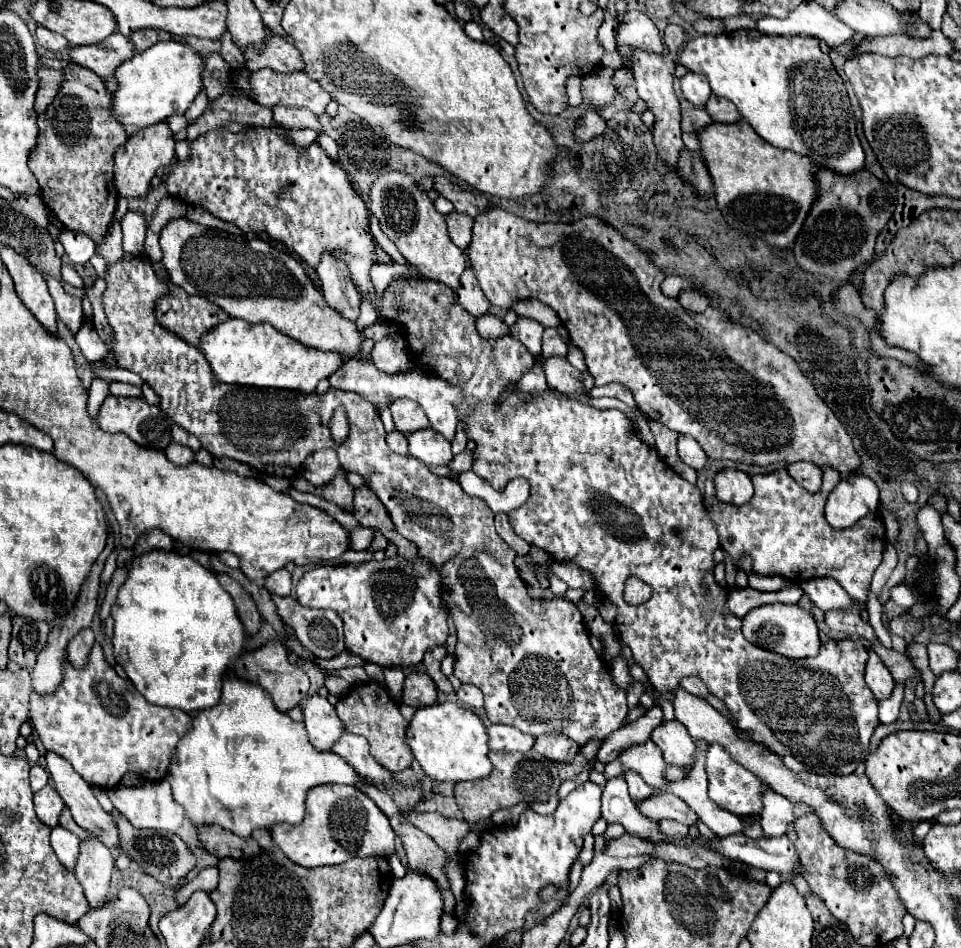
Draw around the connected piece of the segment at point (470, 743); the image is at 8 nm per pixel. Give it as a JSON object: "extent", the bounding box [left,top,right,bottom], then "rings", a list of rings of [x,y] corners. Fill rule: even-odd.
{"extent":[406,703,492,781],"rings":[[[436,703],[416,711],[410,727],[406,731],[408,745],[418,759],[420,767],[430,779],[436,781],[474,781],[484,779],[492,773],[492,763],[488,759],[488,733],[482,719],[458,703]]]}

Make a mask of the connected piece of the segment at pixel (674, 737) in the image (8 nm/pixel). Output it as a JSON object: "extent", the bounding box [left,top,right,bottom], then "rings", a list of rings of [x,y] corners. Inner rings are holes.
{"extent":[650,721,694,765],"rings":[[[666,721],[660,727],[656,727],[650,735],[650,741],[654,741],[660,751],[664,753],[666,763],[674,765],[692,765],[692,753],[694,753],[694,741],[688,735],[686,727],[680,721]]]}

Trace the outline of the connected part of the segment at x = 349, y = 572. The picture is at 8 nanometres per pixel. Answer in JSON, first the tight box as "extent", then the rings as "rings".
{"extent":[296,561,450,669],"rings":[[[366,561],[366,563],[346,563],[346,565],[318,565],[310,571],[306,571],[302,575],[302,579],[298,581],[298,587],[296,587],[296,597],[298,597],[298,603],[304,605],[304,607],[310,607],[310,609],[332,609],[340,615],[340,619],[344,621],[344,635],[346,635],[346,651],[362,657],[364,661],[368,663],[376,663],[376,665],[382,665],[382,667],[400,667],[400,669],[410,669],[418,663],[422,663],[422,657],[428,649],[432,647],[438,647],[438,645],[444,645],[446,643],[446,637],[448,637],[448,625],[446,625],[446,619],[450,615],[448,607],[446,607],[446,601],[442,597],[442,575],[432,567],[430,571],[420,571],[420,573],[406,573],[402,569],[404,563],[398,563],[394,569],[390,569],[384,561]]]}

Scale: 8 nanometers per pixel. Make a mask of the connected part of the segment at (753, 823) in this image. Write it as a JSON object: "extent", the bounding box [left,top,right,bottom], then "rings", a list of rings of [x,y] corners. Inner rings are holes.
{"extent":[742,817,762,839],"rings":[[[760,817],[756,819],[742,819],[744,821],[744,835],[752,837],[752,839],[760,839],[762,835],[762,827],[760,827]]]}

